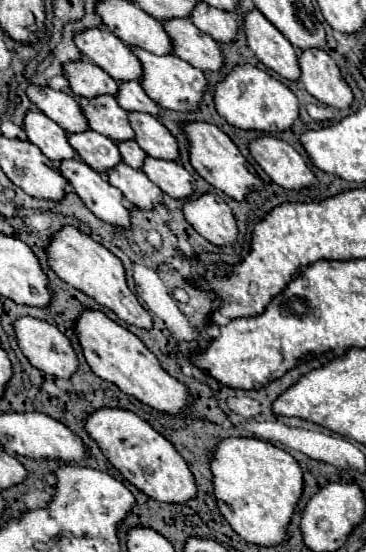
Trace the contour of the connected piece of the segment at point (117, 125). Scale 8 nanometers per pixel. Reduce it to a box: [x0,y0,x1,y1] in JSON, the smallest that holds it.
[82,94,134,140]

